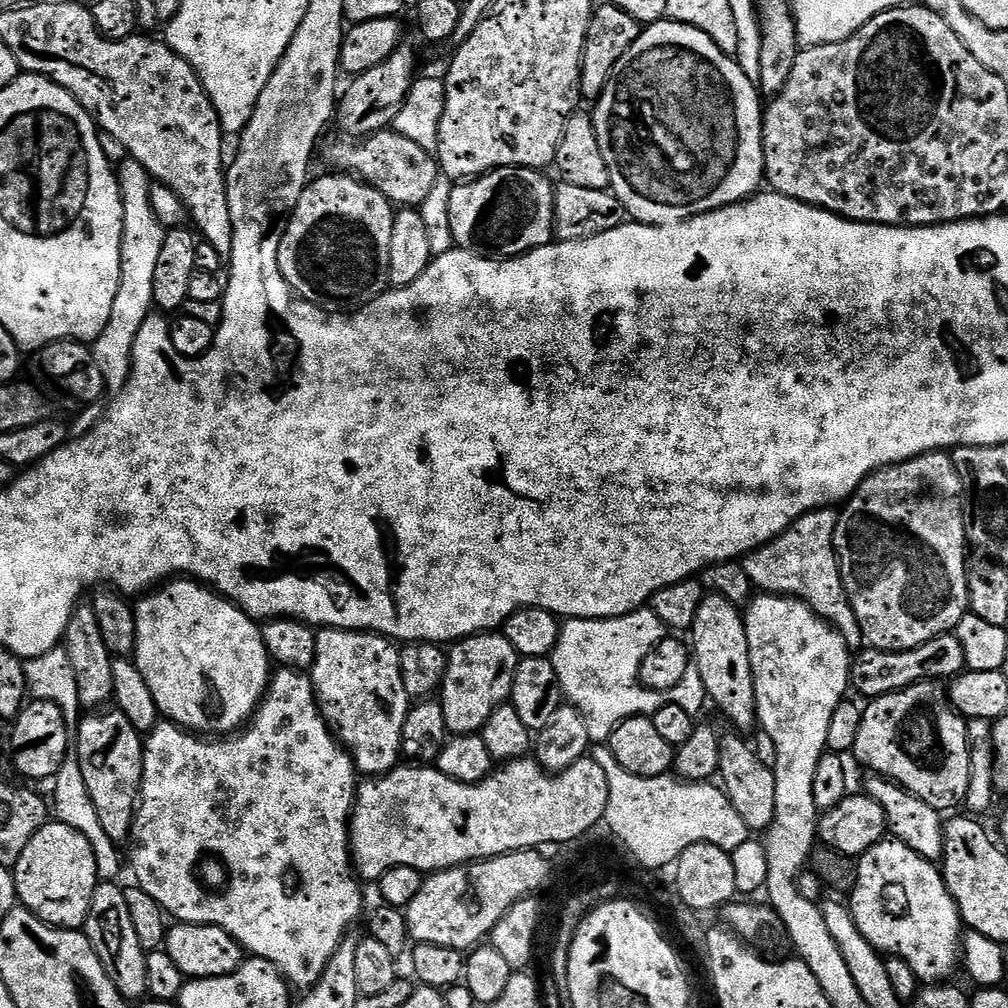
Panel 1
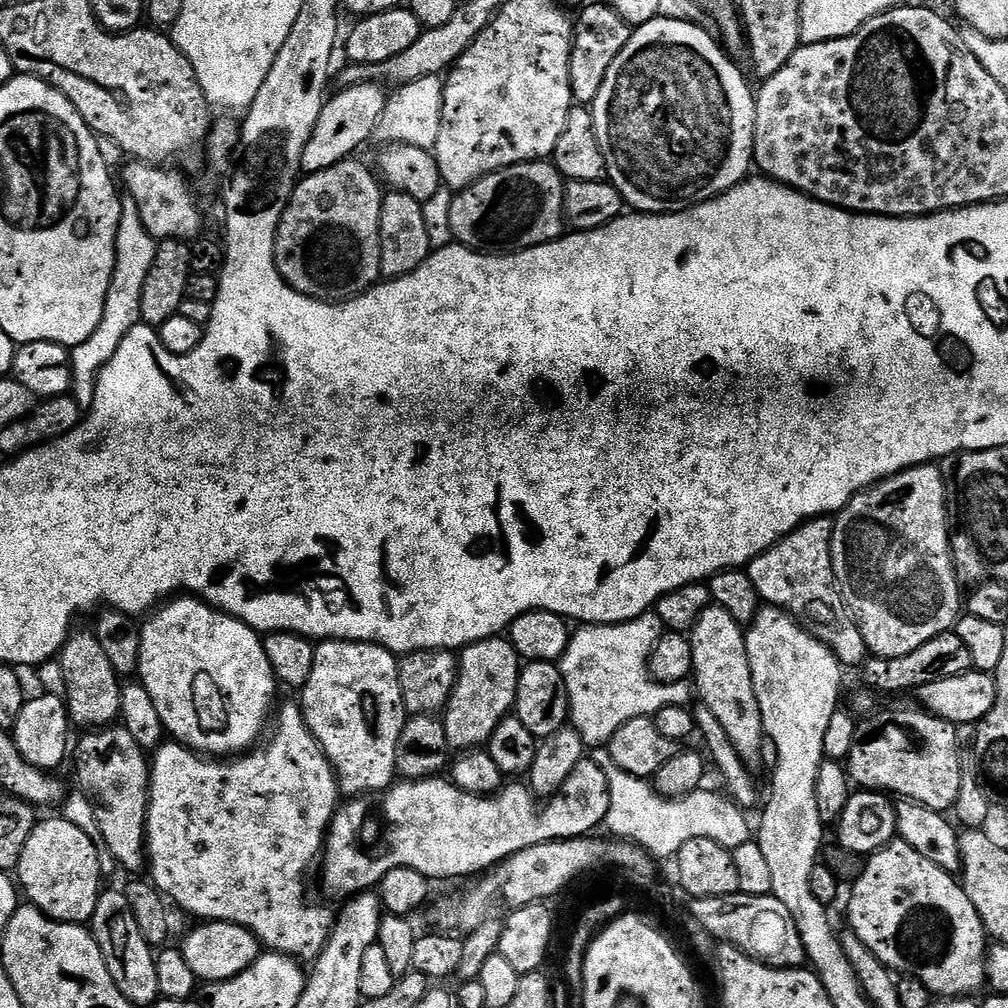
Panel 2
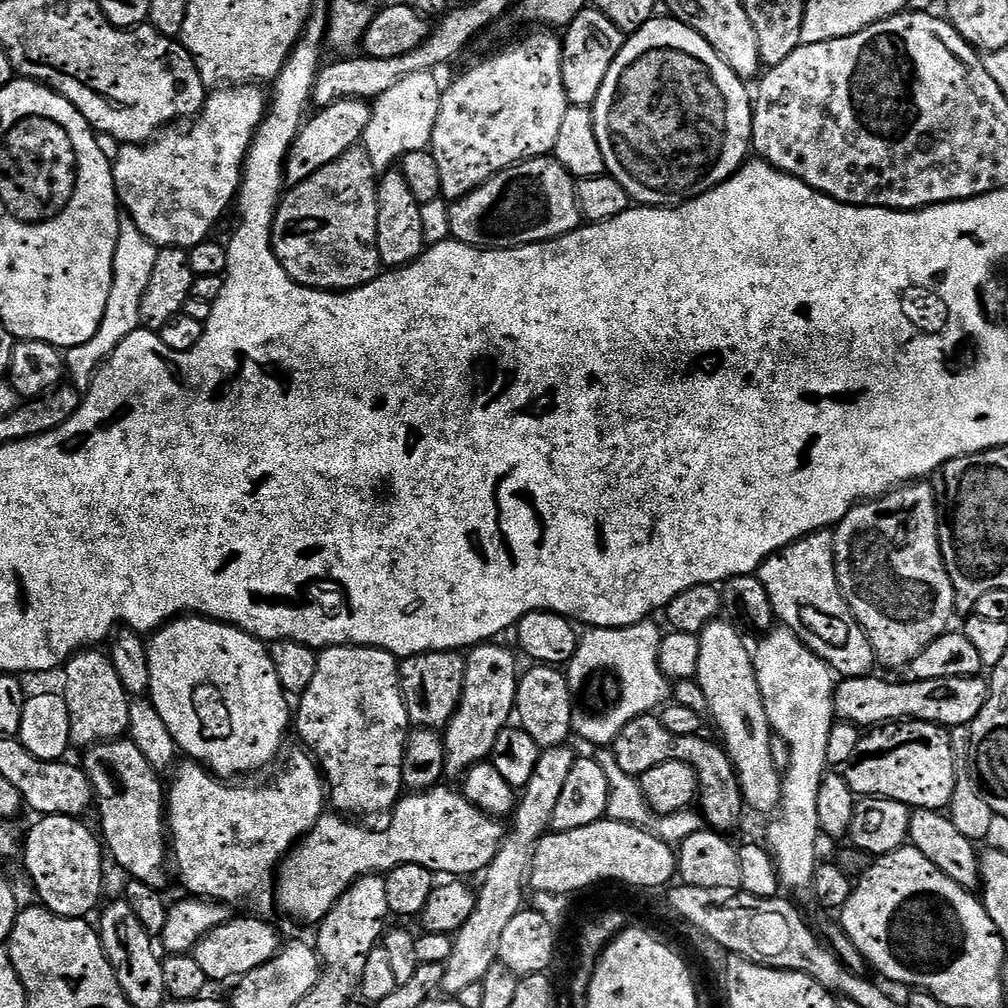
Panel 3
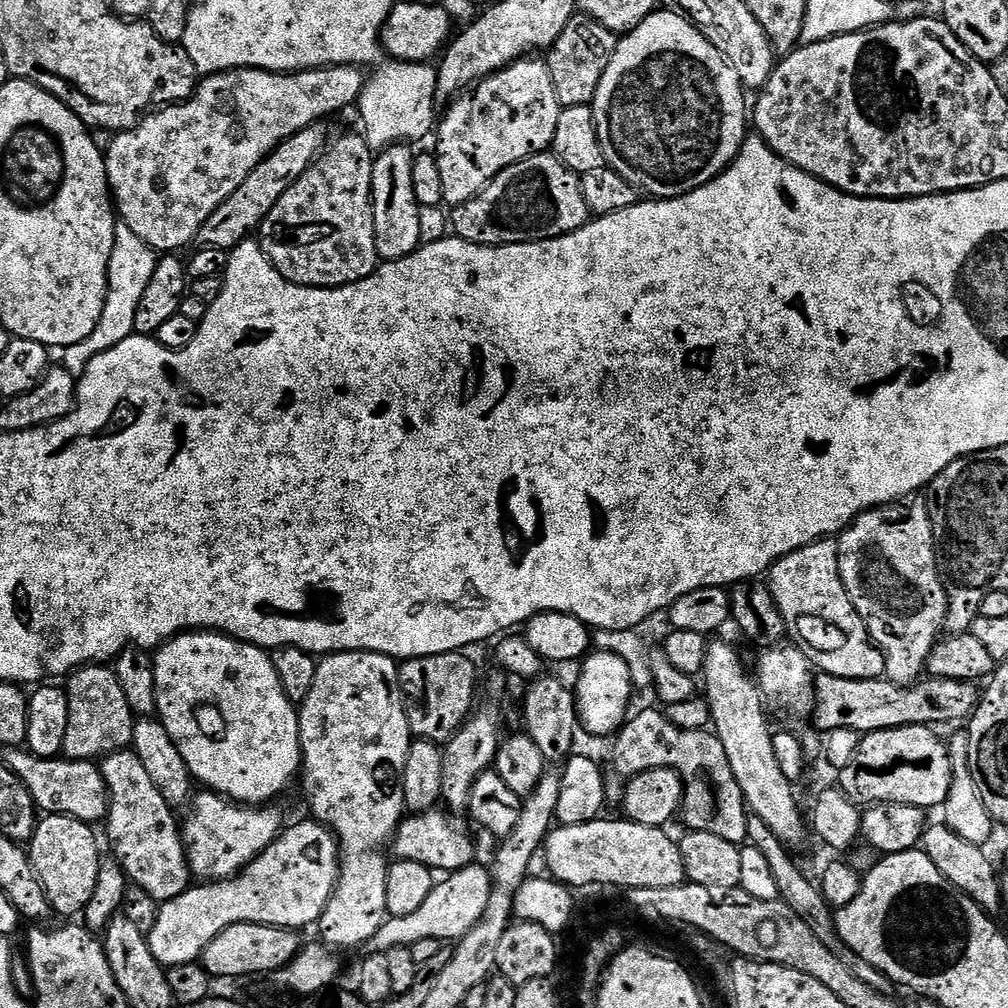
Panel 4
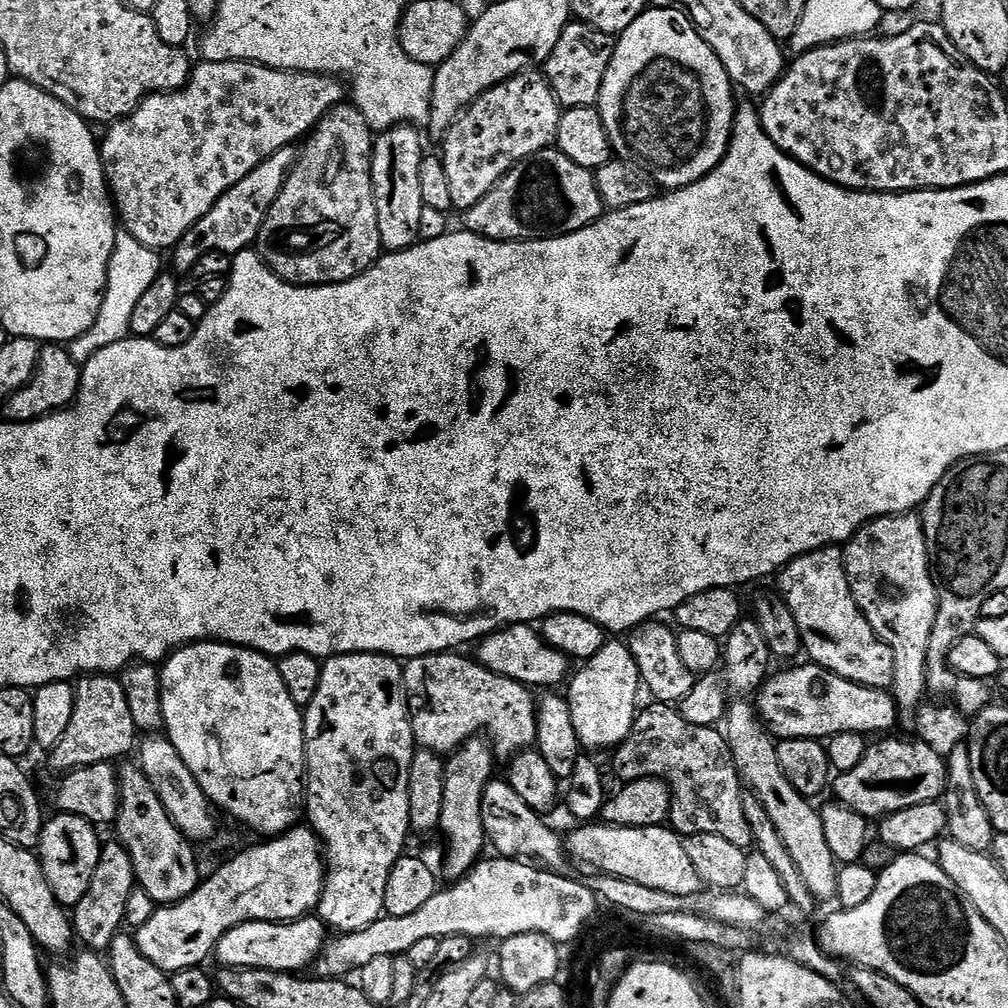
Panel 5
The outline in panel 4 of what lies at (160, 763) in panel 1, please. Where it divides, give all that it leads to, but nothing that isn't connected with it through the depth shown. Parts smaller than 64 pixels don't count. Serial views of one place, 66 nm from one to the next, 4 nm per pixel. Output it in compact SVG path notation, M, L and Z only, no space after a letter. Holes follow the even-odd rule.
M211 790L201 793L200 797L197 795L191 801L192 813L189 814L188 821L183 821L182 824L188 867L191 868L193 877L201 881L228 880L236 875L250 861L258 858L262 850L269 848L286 827L286 819L276 806L245 806L218 796Z

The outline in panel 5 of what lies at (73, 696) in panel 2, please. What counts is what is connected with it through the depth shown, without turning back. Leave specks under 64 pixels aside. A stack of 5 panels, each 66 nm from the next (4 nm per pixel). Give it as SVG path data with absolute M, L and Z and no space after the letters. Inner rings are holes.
M85 674L79 677L79 679L75 681L74 687L76 689L76 693L74 694L74 714L72 715L72 717L70 717L70 726L66 726L66 734L62 734L62 738L59 740L58 743L56 743L56 747L51 749L49 756L52 756L52 757L50 757L48 760L49 766L52 767L54 771L56 771L56 774L63 774L65 772L72 772L75 768L85 768L86 766L90 766L91 764L103 764L105 762L117 762L116 760L120 760L120 759L121 759L120 761L123 761L125 758L128 758L128 757L123 758L123 756L128 756L131 754L131 752L133 755L134 749L137 747L137 744L138 744L138 730L134 726L134 718L132 717L132 715L130 715L130 706L126 702L126 694L122 690L122 686L120 685L119 679L117 679L117 677L112 674Z

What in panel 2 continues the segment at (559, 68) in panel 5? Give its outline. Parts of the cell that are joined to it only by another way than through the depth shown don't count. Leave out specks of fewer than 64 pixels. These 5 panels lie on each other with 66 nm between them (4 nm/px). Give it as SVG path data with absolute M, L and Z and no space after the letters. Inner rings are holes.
M596 2L589 8L582 9L580 17L575 17L570 54L570 86L572 99L577 105L590 106L594 98L598 98L598 90L602 90L606 70L614 66L614 58L622 54L622 46L626 46L632 34L633 29L630 25L603 2Z

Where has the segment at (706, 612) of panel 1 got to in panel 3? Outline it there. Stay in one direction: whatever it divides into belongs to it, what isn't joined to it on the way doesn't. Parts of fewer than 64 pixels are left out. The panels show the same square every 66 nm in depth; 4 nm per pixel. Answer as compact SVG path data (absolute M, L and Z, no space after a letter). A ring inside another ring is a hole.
M717 618L698 633L700 645L698 646L698 670L694 683L702 690L702 694L706 694L707 715L712 716L713 722L716 723L716 728L720 731L719 739L722 741L722 747L732 759L732 769L735 770L740 783L740 793L744 795L745 805L751 811L753 808L756 812L772 814L780 807L782 770L774 766L774 758L770 758L770 742L774 733L766 718L766 706L762 706L762 690L758 690L758 678L752 665L752 652L740 637L741 629L735 623L733 624L727 624L724 618Z

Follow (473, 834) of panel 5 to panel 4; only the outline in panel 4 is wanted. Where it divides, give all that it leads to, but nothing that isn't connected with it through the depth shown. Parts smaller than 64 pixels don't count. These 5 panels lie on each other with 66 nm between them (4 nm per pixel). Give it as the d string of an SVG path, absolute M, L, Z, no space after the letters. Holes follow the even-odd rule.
M477 707L460 729L443 745L440 799L449 813L467 813L474 782L482 773L489 771L495 765L501 739L499 714L492 708Z

